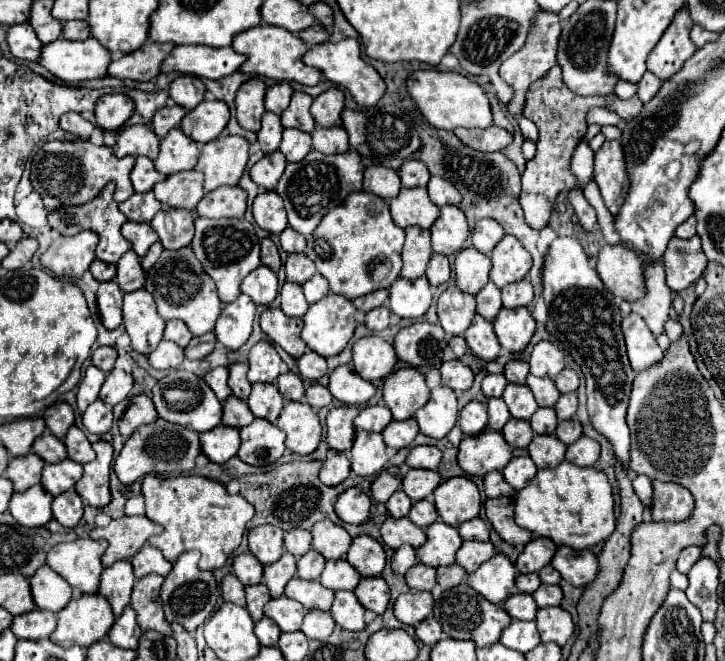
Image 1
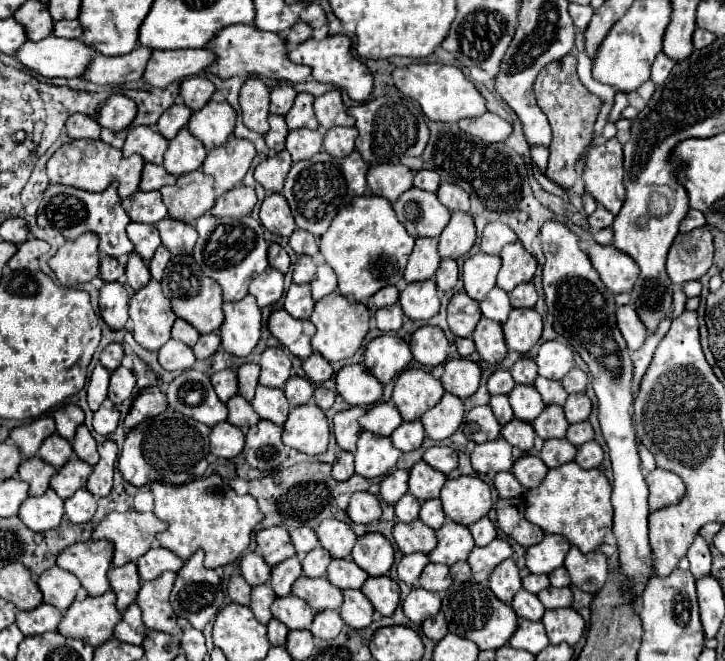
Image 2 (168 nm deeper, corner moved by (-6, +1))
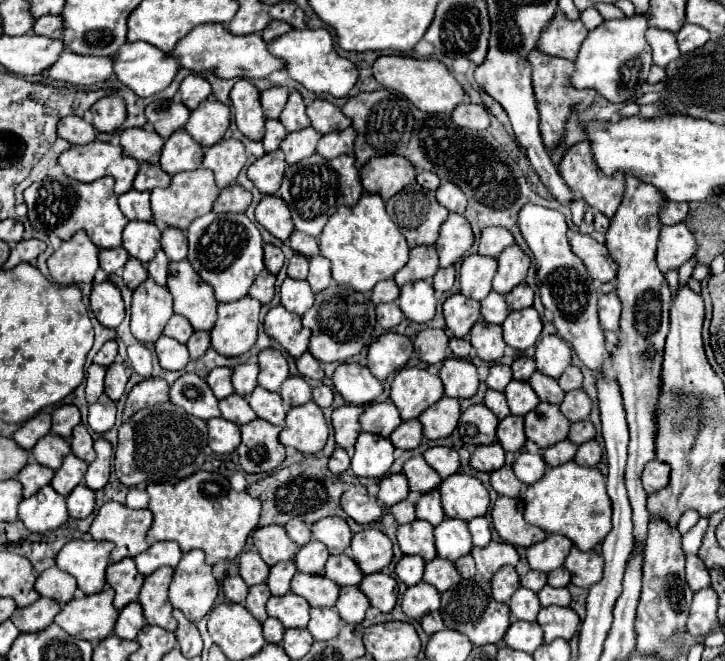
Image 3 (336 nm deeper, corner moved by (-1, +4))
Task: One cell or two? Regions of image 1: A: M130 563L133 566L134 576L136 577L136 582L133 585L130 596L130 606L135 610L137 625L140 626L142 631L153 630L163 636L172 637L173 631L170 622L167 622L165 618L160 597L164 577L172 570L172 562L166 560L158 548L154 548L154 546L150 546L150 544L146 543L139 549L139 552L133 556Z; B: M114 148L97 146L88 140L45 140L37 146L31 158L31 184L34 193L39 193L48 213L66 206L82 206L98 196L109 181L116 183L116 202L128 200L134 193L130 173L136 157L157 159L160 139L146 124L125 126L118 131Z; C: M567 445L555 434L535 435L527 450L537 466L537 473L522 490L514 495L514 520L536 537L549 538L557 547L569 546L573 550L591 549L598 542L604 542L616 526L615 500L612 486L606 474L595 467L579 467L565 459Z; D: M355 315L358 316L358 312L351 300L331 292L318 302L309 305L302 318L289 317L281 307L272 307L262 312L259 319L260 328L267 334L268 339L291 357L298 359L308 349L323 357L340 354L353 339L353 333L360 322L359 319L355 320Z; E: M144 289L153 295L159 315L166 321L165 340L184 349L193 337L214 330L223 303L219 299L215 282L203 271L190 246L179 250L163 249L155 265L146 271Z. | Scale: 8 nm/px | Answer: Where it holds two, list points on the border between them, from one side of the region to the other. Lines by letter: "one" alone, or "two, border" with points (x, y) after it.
A: two, border (164, 576), (151, 573), (136, 579)
B: two, border (113, 148), (113, 152), (119, 157), (124, 155), (133, 155), (135, 157)
C: two, border (564, 459), (552, 468), (537, 469)
D: two, border (302, 318), (302, 328), (299, 335), (308, 348)
E: two, border (166, 321), (171, 318), (180, 319), (194, 336)

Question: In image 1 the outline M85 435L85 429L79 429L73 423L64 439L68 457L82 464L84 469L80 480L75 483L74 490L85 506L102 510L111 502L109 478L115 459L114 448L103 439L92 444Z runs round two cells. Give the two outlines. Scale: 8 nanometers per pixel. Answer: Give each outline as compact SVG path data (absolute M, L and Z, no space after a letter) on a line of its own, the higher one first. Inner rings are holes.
M73 423L64 439L70 460L74 460L74 462L82 465L92 462L96 458L92 443L87 440L87 436L85 435L85 429L79 429Z
M103 439L93 443L92 447L96 458L83 465L83 475L75 483L74 490L82 498L85 506L102 510L111 502L109 478L115 459L114 448L111 443Z

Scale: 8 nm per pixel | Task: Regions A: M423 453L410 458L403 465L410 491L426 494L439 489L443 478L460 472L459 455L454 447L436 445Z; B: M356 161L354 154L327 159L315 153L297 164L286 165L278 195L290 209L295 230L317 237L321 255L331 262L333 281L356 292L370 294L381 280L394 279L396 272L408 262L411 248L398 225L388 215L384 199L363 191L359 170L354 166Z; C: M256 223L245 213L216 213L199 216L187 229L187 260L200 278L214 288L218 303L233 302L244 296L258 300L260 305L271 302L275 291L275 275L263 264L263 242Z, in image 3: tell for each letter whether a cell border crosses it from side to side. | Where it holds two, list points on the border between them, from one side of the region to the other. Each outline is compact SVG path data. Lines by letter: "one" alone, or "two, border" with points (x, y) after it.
A: two, border (423, 455), (425, 461), (442, 478)
B: two, border (363, 191), (354, 205), (342, 205), (325, 222), (318, 237)
C: two, border (264, 267), (249, 286), (249, 294)

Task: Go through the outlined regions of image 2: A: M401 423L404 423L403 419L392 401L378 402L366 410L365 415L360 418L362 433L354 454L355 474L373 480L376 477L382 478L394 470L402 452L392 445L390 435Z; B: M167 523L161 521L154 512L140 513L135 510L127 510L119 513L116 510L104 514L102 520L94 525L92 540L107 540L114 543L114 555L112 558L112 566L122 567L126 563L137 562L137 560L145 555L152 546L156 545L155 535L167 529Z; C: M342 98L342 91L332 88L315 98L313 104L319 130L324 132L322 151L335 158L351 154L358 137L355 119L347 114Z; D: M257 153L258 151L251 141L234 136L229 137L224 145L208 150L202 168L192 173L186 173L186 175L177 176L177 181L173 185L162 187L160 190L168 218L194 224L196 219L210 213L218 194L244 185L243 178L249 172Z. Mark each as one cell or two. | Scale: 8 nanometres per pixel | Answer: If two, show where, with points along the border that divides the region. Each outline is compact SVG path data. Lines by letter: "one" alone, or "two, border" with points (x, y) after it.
A: two, border (362, 430), (369, 430), (375, 434), (389, 437)
B: one
C: two, border (353, 126), (332, 126), (324, 132)
D: two, border (201, 169), (213, 178), (213, 187), (217, 194)

